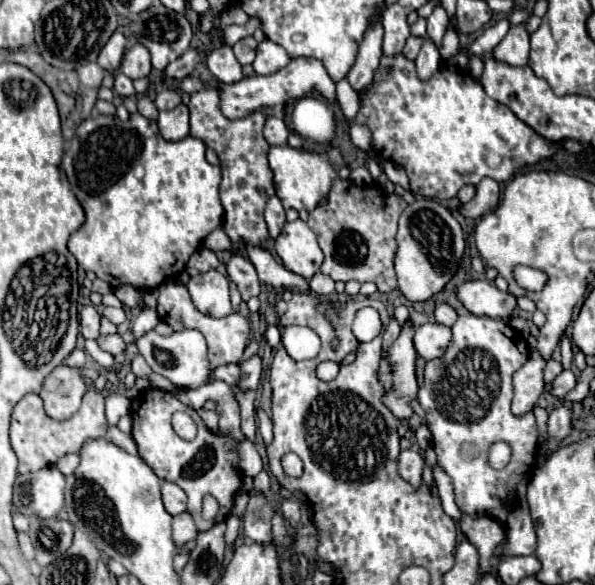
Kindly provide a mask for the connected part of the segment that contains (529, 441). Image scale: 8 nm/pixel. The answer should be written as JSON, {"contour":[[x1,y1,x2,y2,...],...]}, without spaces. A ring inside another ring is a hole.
{"contour":[[467,313,457,319,451,331,453,339,445,355,425,365,425,381,419,391,437,461,453,481,461,513,493,517,503,527,509,527,501,557,533,555,537,539,525,491,537,461,539,429,533,413,521,417,511,413,511,377,527,361,529,347,521,333,501,319],[495,441,509,443,513,451,509,465,501,471,491,469,487,463,487,449]]}

